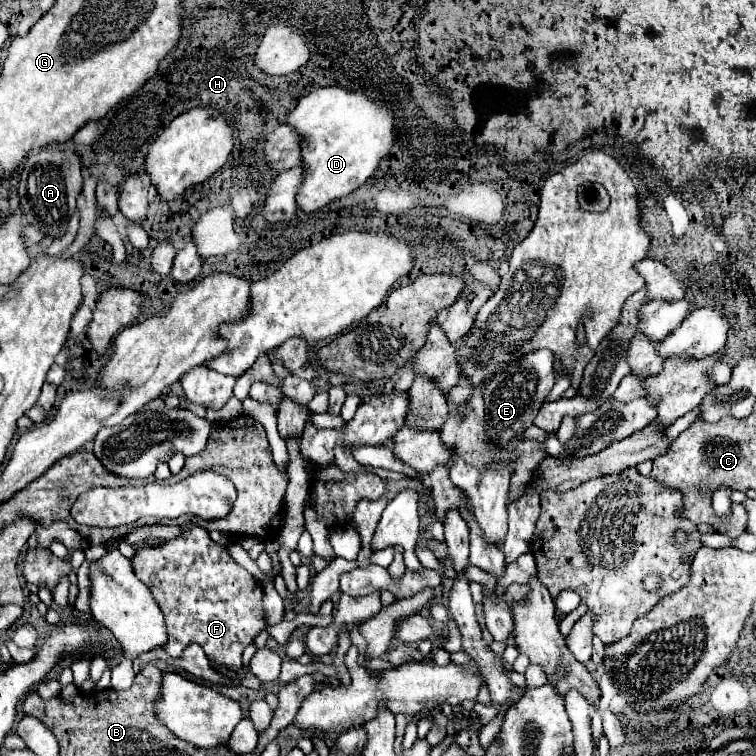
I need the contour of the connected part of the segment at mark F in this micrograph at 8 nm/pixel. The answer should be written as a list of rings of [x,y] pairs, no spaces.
[[[190,527],[178,537],[164,541],[154,547],[136,549],[132,557],[132,567],[136,577],[150,589],[160,611],[164,613],[168,627],[168,643],[162,647],[172,659],[180,659],[190,643],[198,643],[210,663],[220,663],[228,671],[236,673],[242,669],[242,651],[254,637],[266,627],[262,611],[262,585],[228,553],[226,545],[214,543],[202,527]]]

